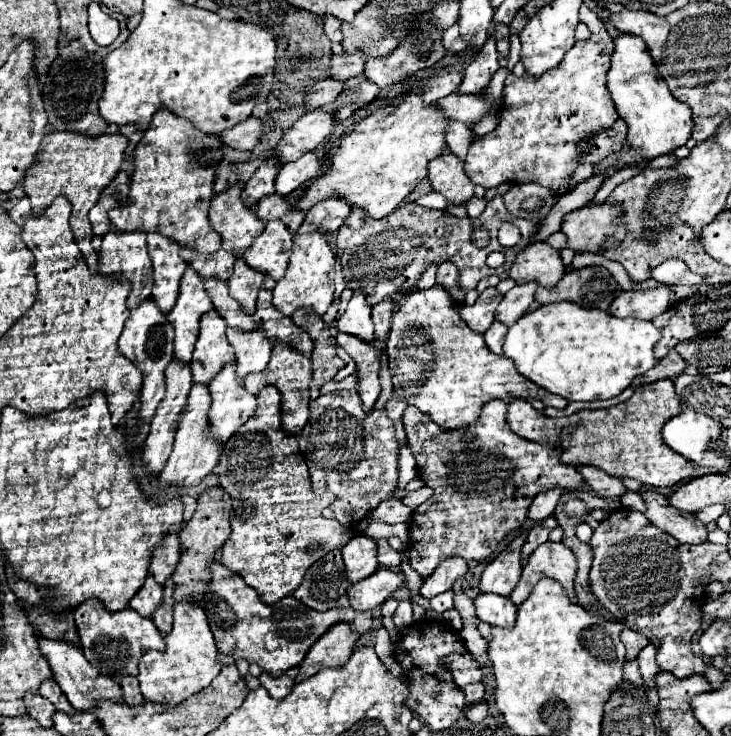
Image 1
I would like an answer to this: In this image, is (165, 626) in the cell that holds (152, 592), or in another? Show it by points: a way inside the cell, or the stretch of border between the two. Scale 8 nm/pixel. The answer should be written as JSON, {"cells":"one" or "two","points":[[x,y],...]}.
{"cells":"two","points":[[152,618],[152,614],[155,614],[155,611],[163,604],[164,585]]}

